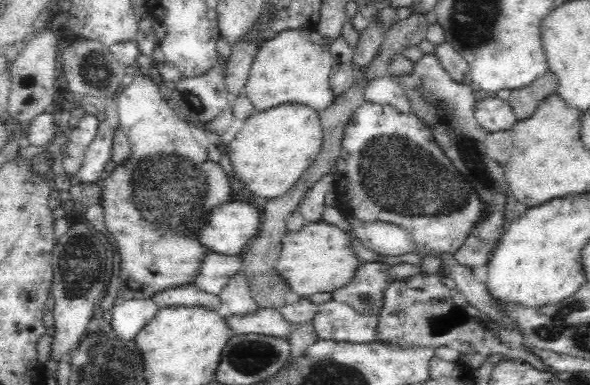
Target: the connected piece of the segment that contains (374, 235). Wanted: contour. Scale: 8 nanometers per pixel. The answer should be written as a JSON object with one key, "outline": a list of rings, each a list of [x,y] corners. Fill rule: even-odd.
{"outline":[[[346,217],[352,224],[356,237],[376,254],[392,258],[411,252],[409,236],[402,227],[391,223],[360,223],[353,217]]]}

